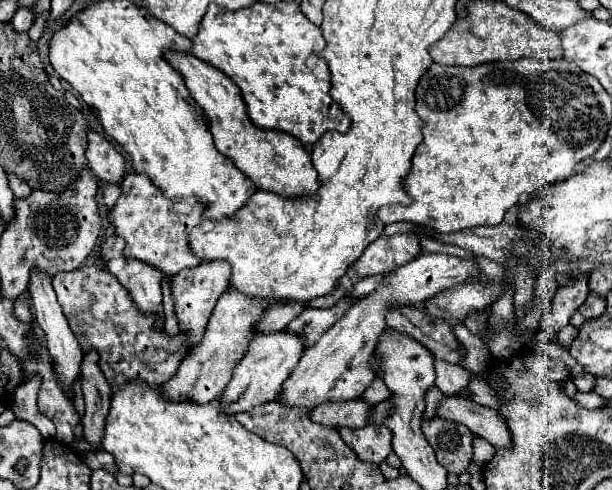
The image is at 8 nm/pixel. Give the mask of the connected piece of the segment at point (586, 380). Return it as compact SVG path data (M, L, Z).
M590 373L576 375L576 377L572 377L572 381L578 391L592 391L592 387L594 387L594 377Z

